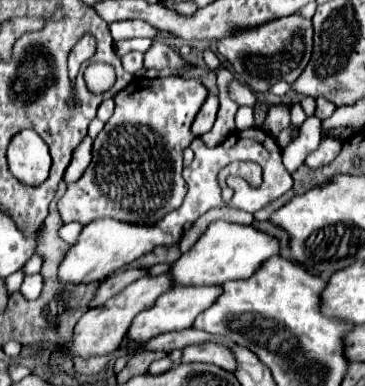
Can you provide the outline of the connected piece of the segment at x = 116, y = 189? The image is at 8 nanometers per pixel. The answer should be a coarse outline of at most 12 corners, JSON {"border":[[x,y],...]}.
{"border":[[137,77],[59,201],[63,223],[179,209],[195,79]]}

